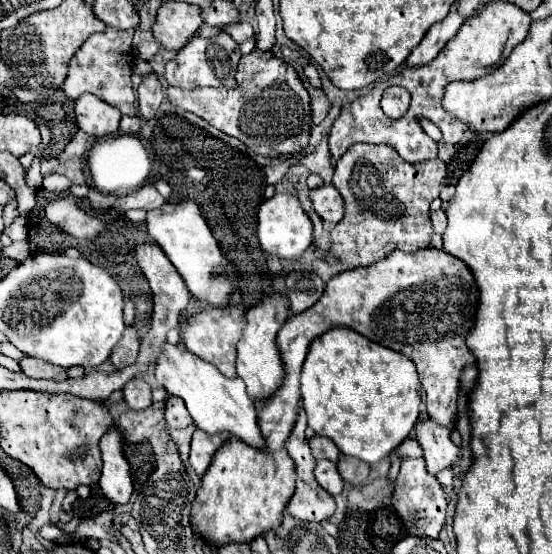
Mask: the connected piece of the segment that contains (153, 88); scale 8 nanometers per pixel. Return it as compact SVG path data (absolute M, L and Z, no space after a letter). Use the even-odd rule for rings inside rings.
M151 73L147 77L143 77L143 83L137 89L137 97L139 97L139 113L145 121L155 119L155 113L165 97L161 81L157 77L157 73Z

